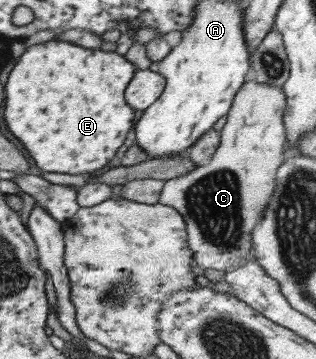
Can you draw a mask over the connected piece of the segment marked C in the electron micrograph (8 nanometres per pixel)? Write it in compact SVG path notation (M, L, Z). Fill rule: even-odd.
M247 78L233 96L231 107L225 116L225 124L220 131L218 146L210 159L197 166L185 176L166 180L158 203L175 209L183 219L186 229L188 249L192 252L192 263L203 269L229 273L236 270L237 265L255 259L251 254L251 229L261 217L261 207L265 207L265 199L271 195L271 187L275 186L277 167L287 157L285 152L285 128L283 128L283 109L285 94L281 86L257 83Z

